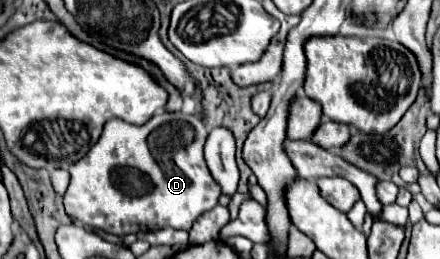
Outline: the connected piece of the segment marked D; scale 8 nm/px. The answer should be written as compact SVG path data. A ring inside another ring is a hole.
M159 110L141 126L133 126L123 120L107 122L99 142L89 150L85 158L69 168L71 182L63 200L67 214L83 224L107 230L109 234L117 236L127 236L131 232L137 234L143 228L165 226L171 226L175 230L189 230L199 214L211 210L221 196L221 188L219 184L215 184L215 178L207 170L203 158L207 136L209 132L203 120L183 112Z

